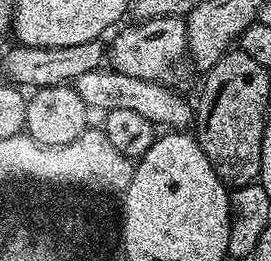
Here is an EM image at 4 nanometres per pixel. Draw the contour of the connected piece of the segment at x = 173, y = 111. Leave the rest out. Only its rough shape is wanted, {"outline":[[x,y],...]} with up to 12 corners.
{"outline":[[109,66],[73,81],[88,109],[134,110],[167,130],[193,124],[174,87]]}

